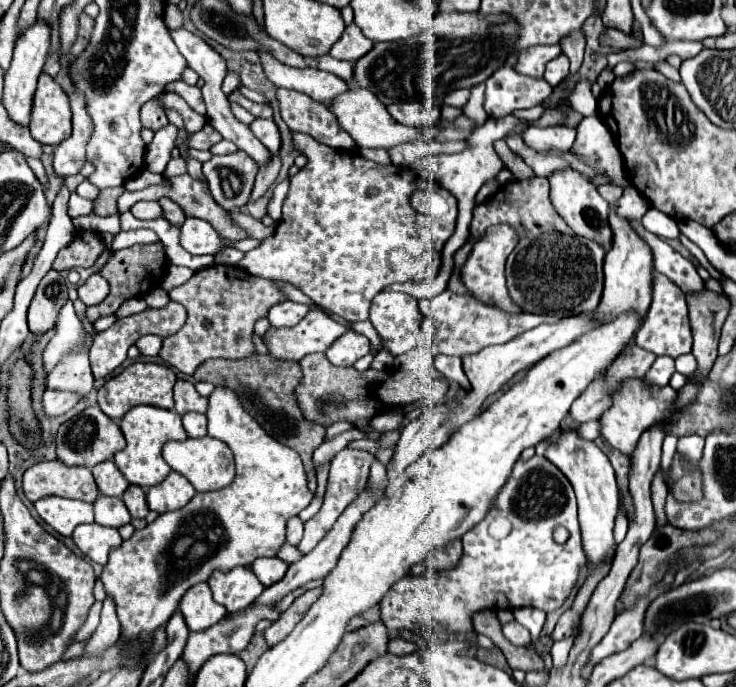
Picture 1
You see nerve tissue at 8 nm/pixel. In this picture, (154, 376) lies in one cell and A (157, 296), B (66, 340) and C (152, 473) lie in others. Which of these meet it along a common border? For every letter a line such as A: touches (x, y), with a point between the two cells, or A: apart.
A: apart
B: apart
C: touches (145, 404)

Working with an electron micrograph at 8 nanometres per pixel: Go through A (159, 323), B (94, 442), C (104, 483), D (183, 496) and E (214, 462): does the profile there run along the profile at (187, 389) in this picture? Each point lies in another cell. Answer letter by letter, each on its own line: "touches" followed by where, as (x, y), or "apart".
A: apart
B: apart
C: apart
D: apart
E: apart

